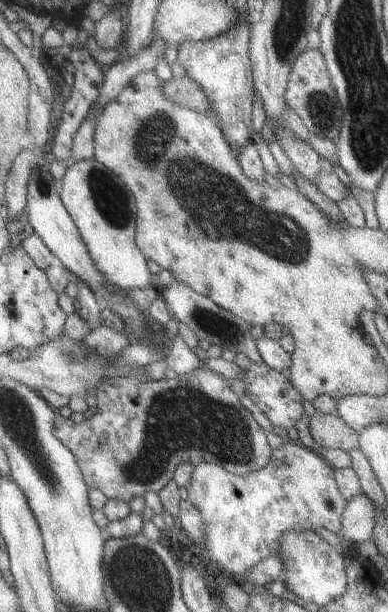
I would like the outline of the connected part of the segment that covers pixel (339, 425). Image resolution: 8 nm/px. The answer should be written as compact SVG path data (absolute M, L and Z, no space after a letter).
M314 412L310 416L309 433L323 449L350 452L359 448L358 433L351 429L336 413L325 415Z

